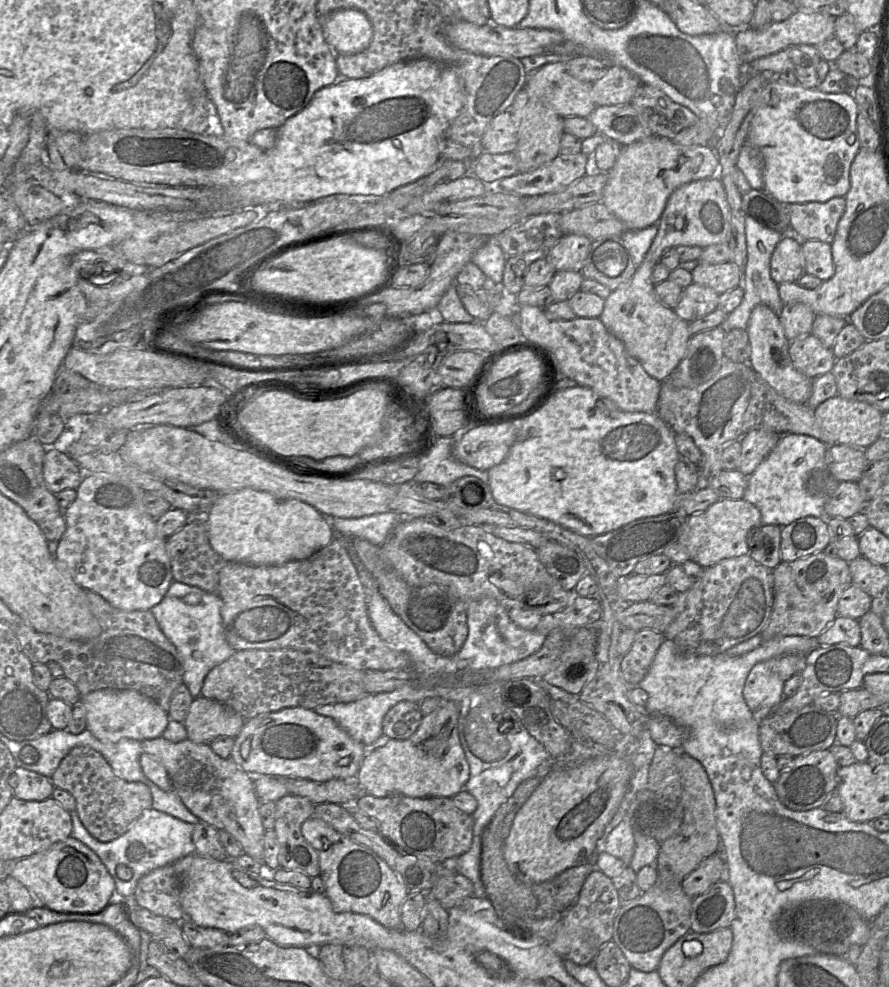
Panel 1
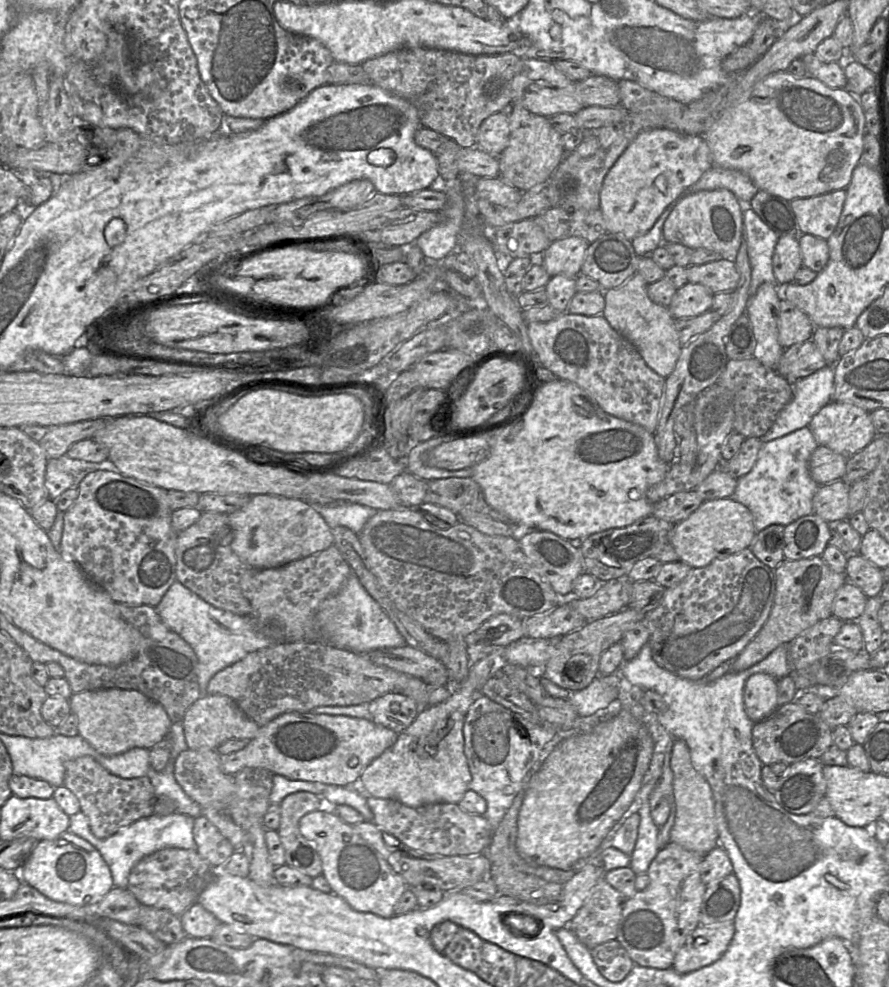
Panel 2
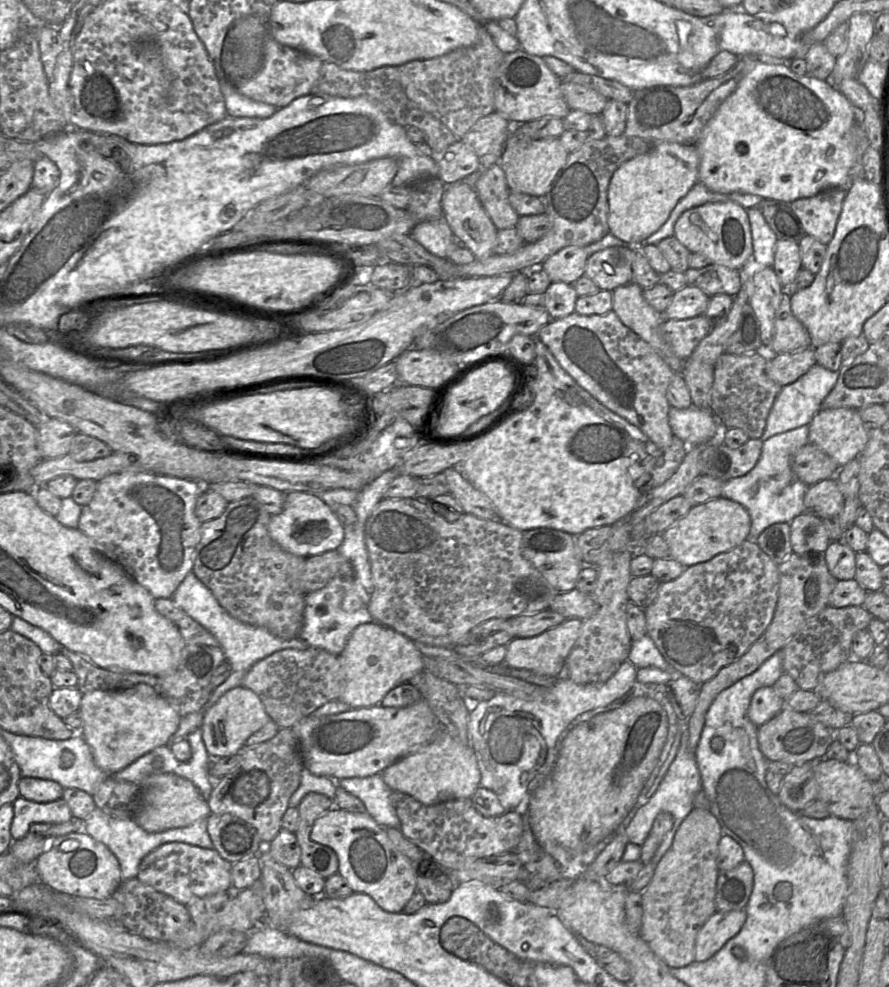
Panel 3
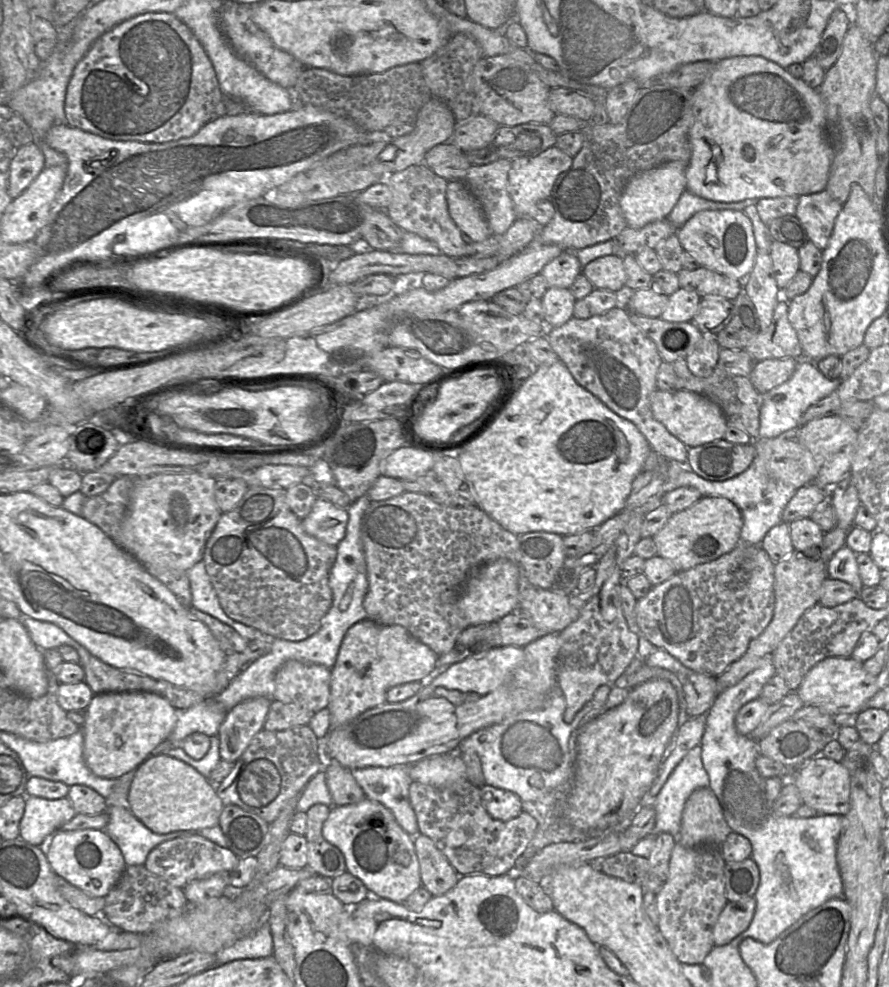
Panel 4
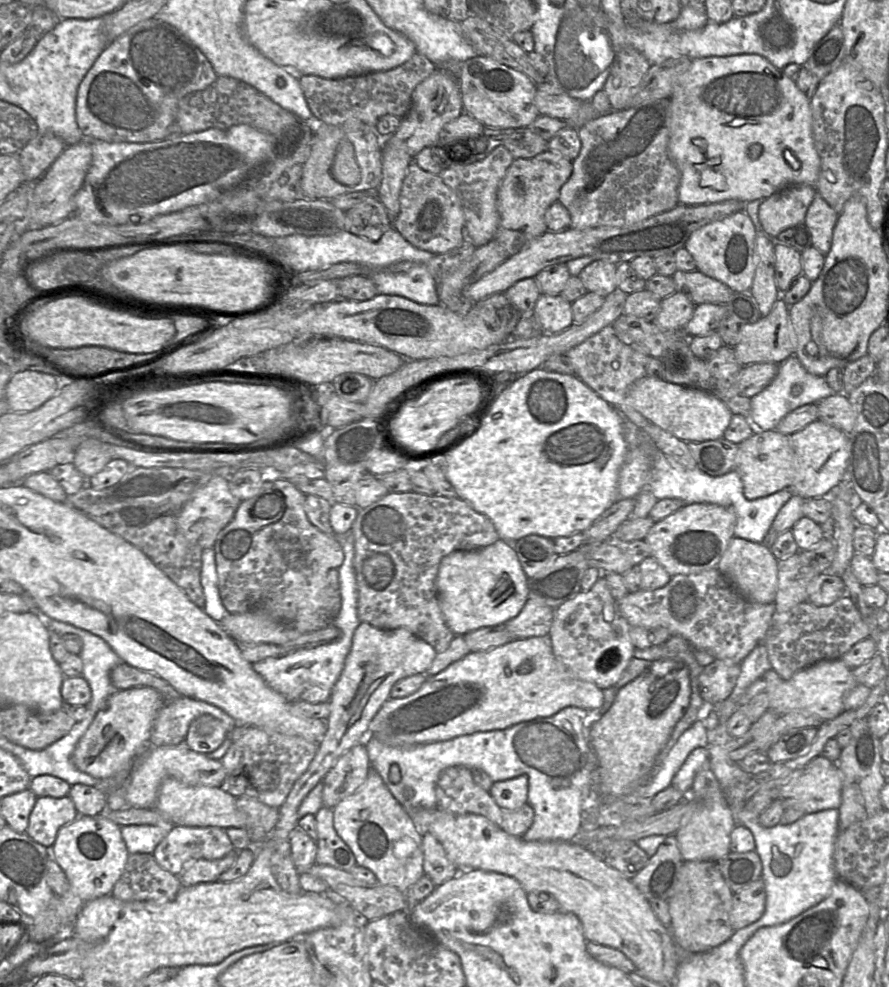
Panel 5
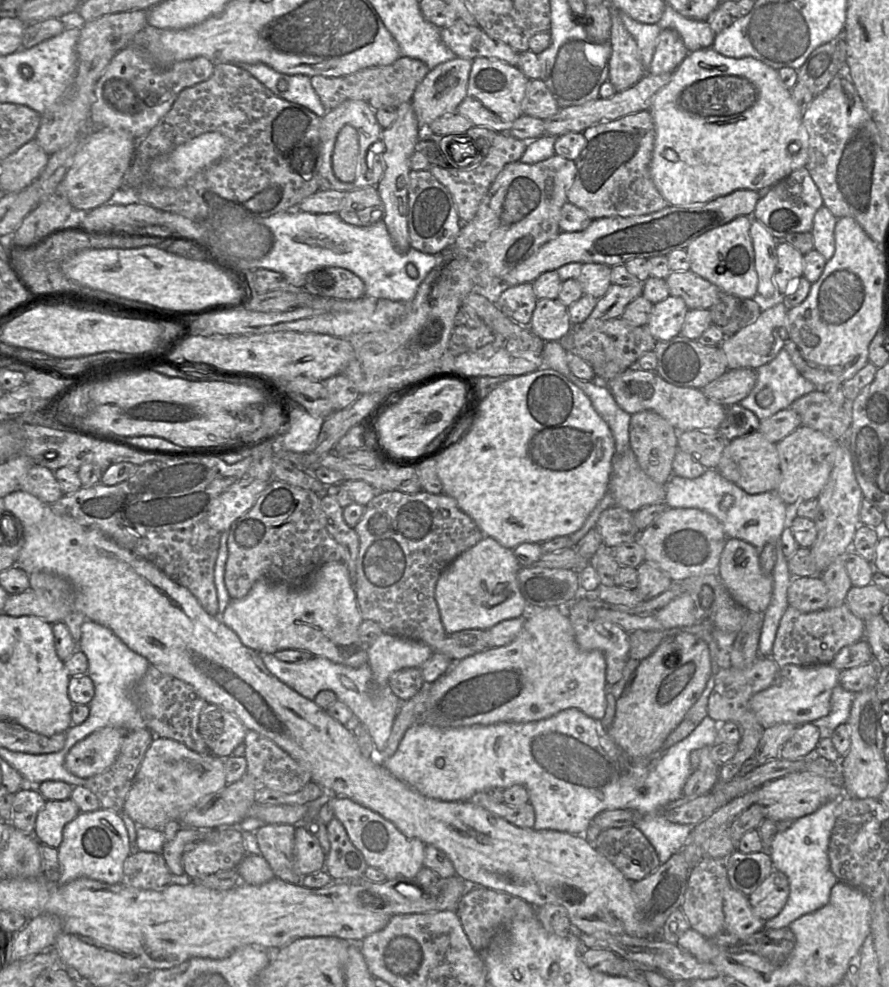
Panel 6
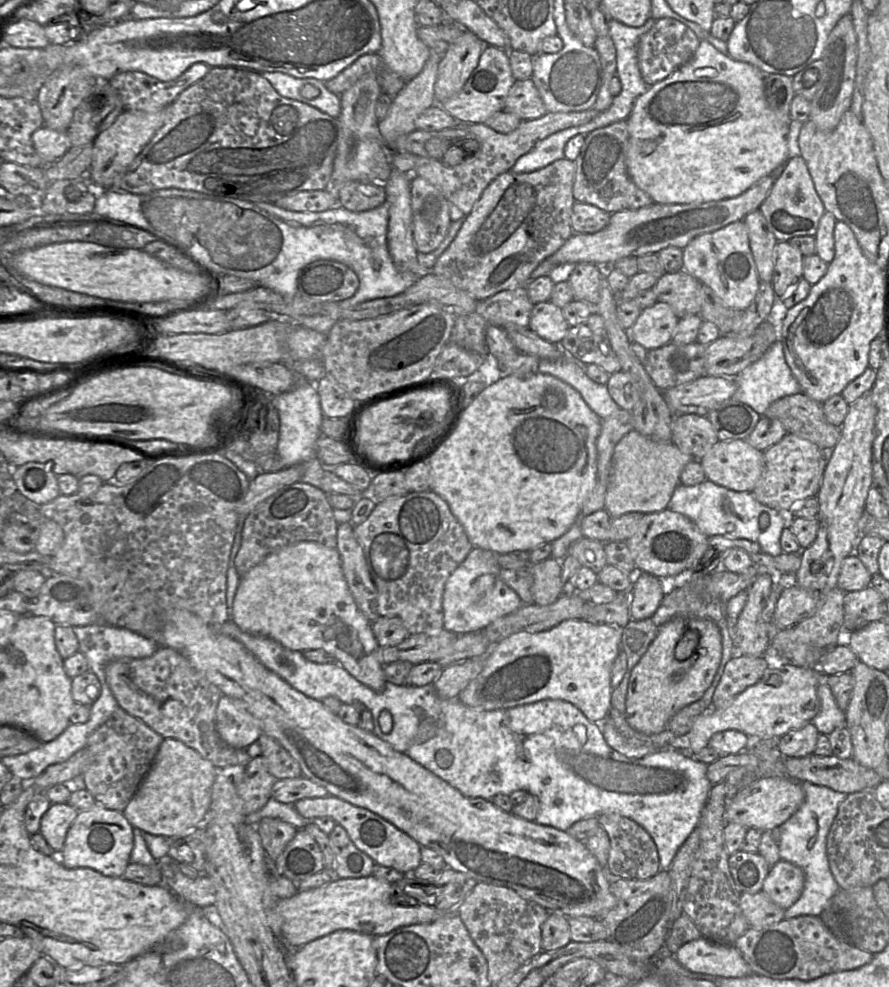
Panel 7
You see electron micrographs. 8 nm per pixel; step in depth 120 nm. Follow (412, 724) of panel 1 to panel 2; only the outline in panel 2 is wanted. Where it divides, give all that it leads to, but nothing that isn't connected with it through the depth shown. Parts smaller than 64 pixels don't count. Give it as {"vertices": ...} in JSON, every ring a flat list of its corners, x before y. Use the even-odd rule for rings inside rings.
{"vertices":[[388,692,376,698,373,721,400,734,420,713,416,701,399,692]]}

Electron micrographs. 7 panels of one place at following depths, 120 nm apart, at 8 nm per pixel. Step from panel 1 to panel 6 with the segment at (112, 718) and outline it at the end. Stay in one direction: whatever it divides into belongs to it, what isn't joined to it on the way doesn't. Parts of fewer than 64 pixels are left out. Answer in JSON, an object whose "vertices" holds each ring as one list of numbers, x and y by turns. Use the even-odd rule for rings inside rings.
{"vertices":[[105,727,77,742,65,757,66,769,82,779,106,771,119,754,125,732]]}

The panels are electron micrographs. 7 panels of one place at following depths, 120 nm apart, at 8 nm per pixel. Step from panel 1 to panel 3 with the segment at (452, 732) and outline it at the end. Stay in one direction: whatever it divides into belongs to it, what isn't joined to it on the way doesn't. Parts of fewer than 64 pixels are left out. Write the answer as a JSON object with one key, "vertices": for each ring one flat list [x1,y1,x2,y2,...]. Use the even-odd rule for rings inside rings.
{"vertices":[[445,731,438,732,430,743,384,769,381,776,393,792,408,794,427,806,471,798,480,783,480,771,472,748,457,742]]}

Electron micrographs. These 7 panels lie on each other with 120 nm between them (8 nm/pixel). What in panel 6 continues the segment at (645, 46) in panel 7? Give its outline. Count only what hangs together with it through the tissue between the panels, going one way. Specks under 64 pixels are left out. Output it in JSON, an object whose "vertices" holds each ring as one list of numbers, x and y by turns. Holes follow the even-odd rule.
{"vertices":[[663,29,656,41,656,47,649,67,649,74,673,73,688,55,680,35,672,29]]}

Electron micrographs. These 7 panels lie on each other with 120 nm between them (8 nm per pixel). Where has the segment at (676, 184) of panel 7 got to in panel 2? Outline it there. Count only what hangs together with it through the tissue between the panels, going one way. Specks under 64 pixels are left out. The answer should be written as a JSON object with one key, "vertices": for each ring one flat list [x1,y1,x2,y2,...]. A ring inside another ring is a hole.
{"vertices":[[778,71,757,82,749,98,725,111,713,126,707,130,703,138,710,149,714,166,742,171,748,175,759,190,766,191,791,202,795,199,810,198,835,190,846,189,851,181,855,167,860,163,865,133,865,118,858,97,843,88,830,88,818,79,810,76,797,79,786,71]]}

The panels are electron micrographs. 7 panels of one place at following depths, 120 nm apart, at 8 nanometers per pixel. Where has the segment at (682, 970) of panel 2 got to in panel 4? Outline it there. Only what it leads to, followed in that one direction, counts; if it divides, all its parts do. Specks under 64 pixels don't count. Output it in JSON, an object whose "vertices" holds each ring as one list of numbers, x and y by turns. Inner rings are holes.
{"vertices":[[754,896,739,901,727,901,713,928,715,946,722,946,744,932,750,925,756,908]]}

